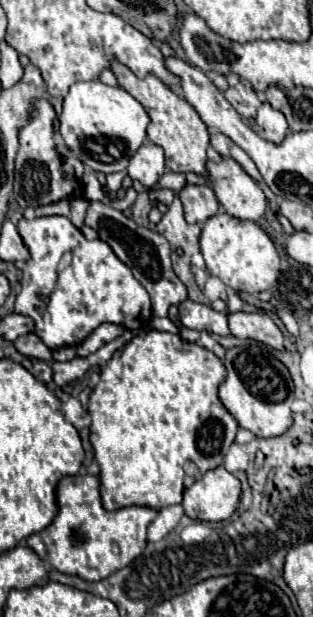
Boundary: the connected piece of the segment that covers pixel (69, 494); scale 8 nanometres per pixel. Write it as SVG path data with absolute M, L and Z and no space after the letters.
M95 475L63 477L57 485L55 497L55 519L43 533L35 533L27 539L27 545L53 569L77 575L85 581L101 581L143 553L147 543L147 525L155 519L157 511L149 507L105 511L99 495L99 477Z

